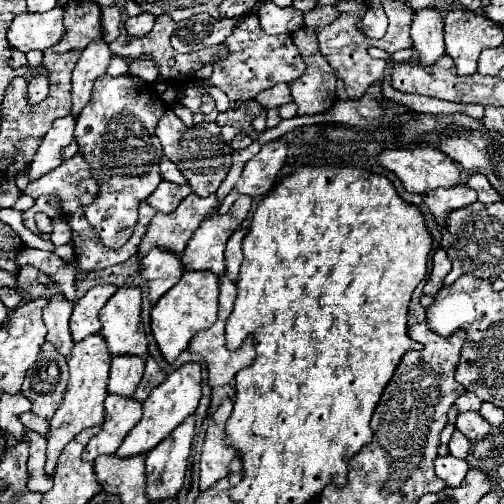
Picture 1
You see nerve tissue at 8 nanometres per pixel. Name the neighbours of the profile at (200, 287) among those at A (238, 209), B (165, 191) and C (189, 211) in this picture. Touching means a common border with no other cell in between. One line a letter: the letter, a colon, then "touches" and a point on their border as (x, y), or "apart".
A: touches (203, 270)
B: apart
C: apart

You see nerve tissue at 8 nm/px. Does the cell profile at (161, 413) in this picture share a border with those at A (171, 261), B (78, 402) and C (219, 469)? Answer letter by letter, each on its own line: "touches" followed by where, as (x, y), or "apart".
A: apart
B: apart
C: apart

